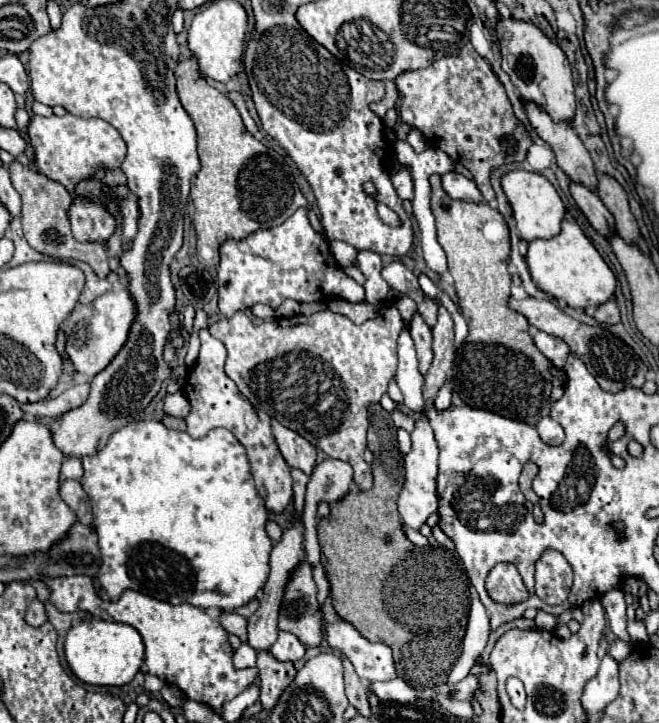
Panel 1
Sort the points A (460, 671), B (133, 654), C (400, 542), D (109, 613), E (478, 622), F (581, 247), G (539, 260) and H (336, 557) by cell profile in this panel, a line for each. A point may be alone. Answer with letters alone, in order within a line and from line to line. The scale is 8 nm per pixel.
A E
B
C H
D
F G

